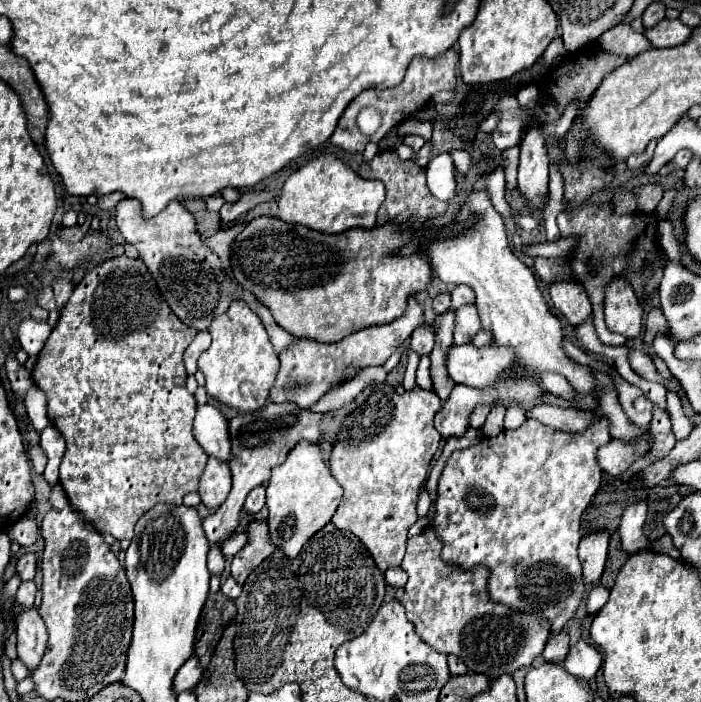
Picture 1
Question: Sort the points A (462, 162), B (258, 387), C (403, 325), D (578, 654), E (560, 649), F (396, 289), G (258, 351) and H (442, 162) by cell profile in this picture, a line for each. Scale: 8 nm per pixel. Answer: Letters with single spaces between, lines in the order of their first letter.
A
B G
C
D
E
F
H

